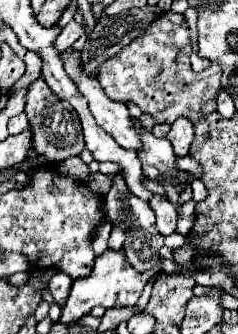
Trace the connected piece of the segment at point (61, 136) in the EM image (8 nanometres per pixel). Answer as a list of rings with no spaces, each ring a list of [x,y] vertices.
[[[38,78],[36,82],[30,84],[28,96],[26,96],[26,116],[30,120],[32,132],[34,132],[34,150],[42,154],[50,162],[62,162],[70,156],[78,156],[84,150],[84,136],[82,136],[82,126],[76,110],[68,104],[62,102],[44,82],[44,78]]]

